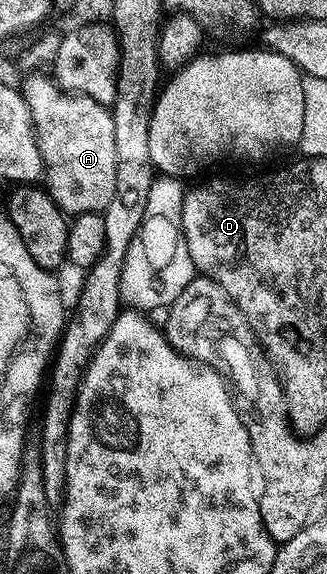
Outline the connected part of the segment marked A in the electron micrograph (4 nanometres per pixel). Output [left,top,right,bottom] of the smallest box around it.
[22,74,118,214]

